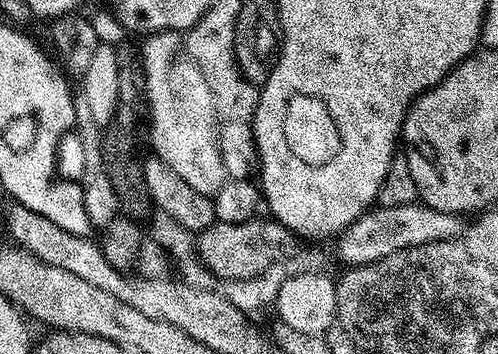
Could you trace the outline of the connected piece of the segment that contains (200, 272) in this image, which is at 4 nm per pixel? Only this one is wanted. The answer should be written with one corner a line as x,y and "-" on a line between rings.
159,238
161,247
165,250
171,248
171,252
175,252
175,256
179,256
179,261
175,263
176,277
182,282
191,284
191,288
203,288
204,290
219,291
227,300
231,300
231,304
235,304
240,308
246,316
252,315
252,310
261,310
264,306
272,307
277,300
277,290
291,276
296,274
315,274
326,269
325,258
317,250
305,250
294,252
288,258
281,259
280,262
271,264
259,276
248,278
247,280
235,280
234,282
222,281
216,278
210,272
201,259
197,256
197,250
191,250
194,246
195,238

